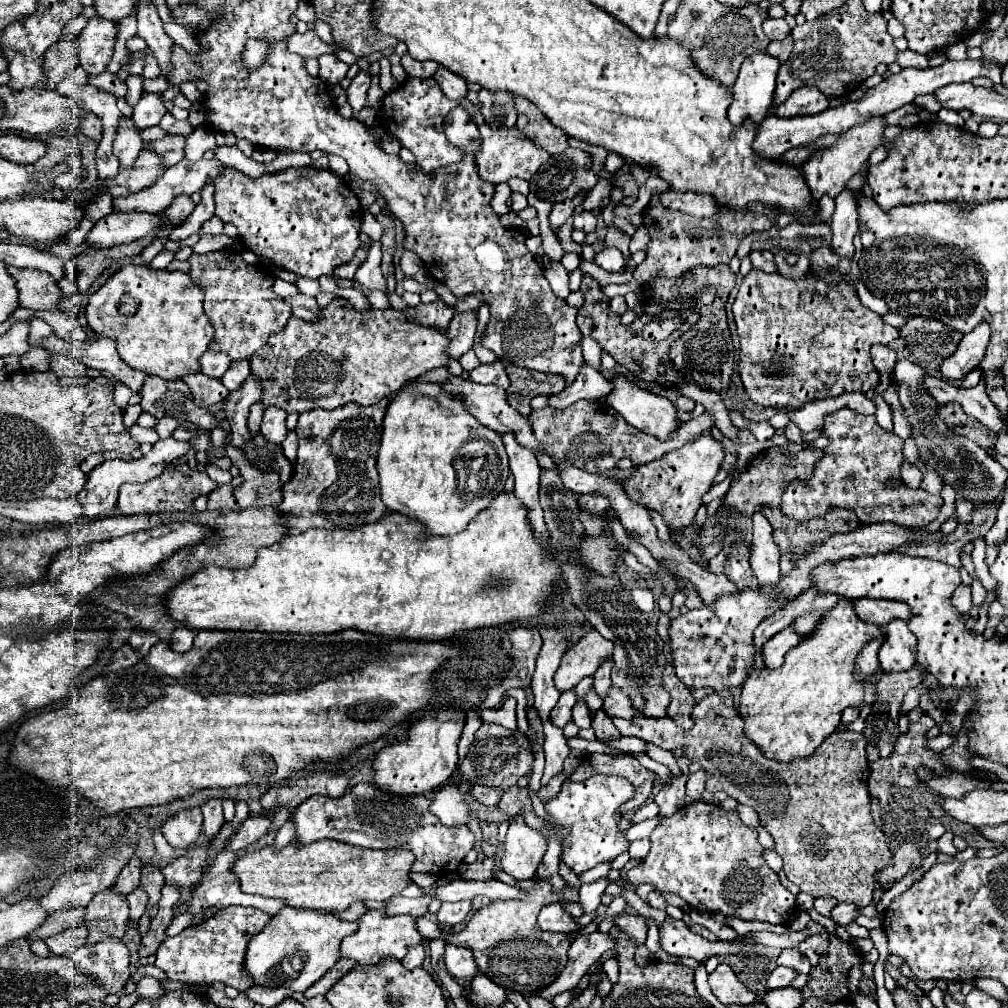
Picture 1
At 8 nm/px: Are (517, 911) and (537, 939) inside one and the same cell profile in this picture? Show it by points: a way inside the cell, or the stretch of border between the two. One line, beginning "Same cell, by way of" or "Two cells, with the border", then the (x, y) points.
Same cell, by way of (521, 924)

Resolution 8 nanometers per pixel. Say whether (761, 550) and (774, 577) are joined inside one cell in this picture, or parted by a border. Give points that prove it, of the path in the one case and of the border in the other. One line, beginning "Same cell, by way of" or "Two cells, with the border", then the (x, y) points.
Same cell, by way of (767, 570)

